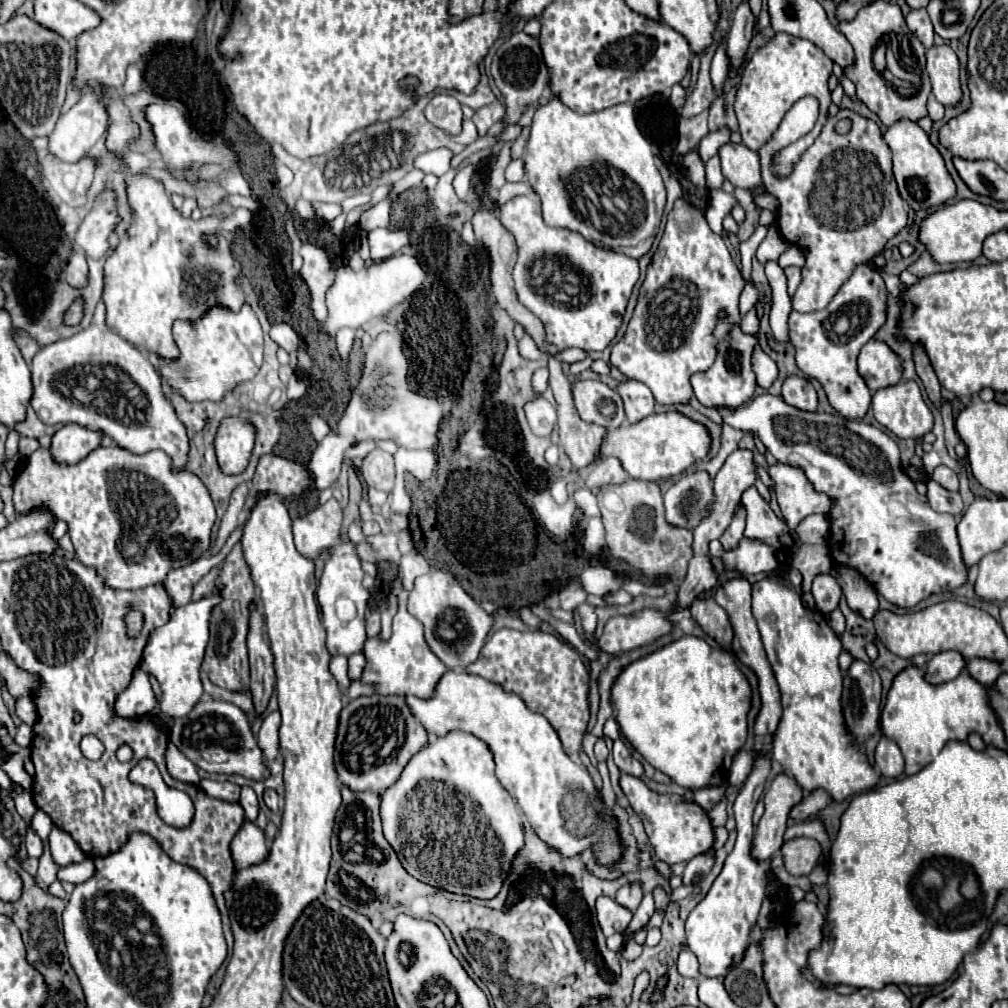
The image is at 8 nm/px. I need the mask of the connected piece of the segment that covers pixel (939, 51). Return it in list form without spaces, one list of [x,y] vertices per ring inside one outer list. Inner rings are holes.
[[[948,44],[926,50],[926,70],[932,82],[932,94],[944,106],[960,102],[960,64],[958,56]]]

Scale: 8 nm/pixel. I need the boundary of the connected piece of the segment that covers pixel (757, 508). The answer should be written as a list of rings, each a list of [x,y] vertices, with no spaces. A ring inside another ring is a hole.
[[[754,486],[746,488],[740,500],[746,510],[746,528],[744,536],[752,540],[760,540],[770,548],[788,548],[792,552],[798,550],[800,540],[794,530],[788,530],[780,518],[770,510],[768,502],[758,494]]]

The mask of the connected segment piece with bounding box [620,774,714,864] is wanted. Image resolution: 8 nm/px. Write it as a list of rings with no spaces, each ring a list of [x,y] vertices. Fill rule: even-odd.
[[[622,774],[620,786],[632,806],[632,810],[640,816],[646,836],[654,848],[654,854],[658,860],[666,864],[676,862],[688,862],[694,856],[706,854],[714,844],[714,828],[710,824],[710,818],[704,808],[700,808],[696,802],[686,802],[678,794],[658,794],[650,790],[640,778]]]

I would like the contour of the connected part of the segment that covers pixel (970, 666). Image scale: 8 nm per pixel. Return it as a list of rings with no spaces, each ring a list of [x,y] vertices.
[[[974,658],[974,660],[966,662],[966,672],[982,686],[992,686],[992,682],[1002,674],[1002,666],[992,660]]]

